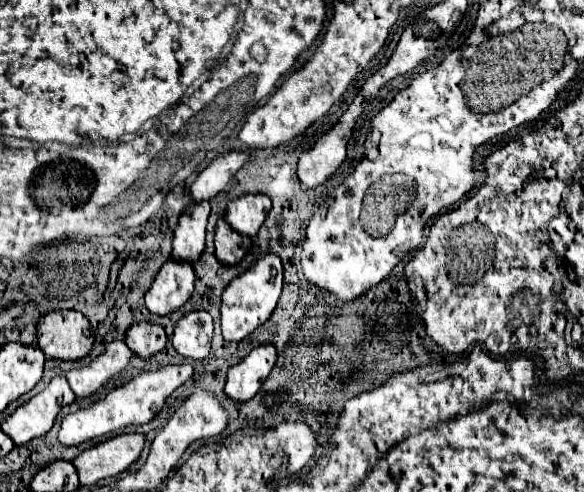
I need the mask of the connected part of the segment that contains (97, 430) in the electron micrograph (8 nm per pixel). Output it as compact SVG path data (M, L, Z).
M189 363L169 365L169 367L163 367L163 369L157 369L157 371L141 373L137 377L133 377L129 383L111 389L109 395L105 399L97 401L93 407L69 413L61 423L59 441L63 445L79 445L79 443L91 441L95 437L107 435L111 431L117 431L117 429L123 429L123 427L129 427L129 425L145 425L161 411L165 399L177 387L181 387L187 379L191 379L191 375L193 375L193 367Z

